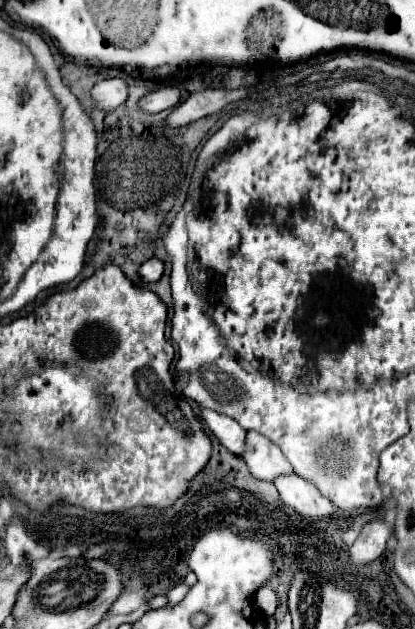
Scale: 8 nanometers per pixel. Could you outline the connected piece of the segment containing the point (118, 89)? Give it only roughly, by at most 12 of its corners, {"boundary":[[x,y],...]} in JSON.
{"boundary":[[108,78],[92,88],[100,108],[112,110],[126,102],[128,84]]}

